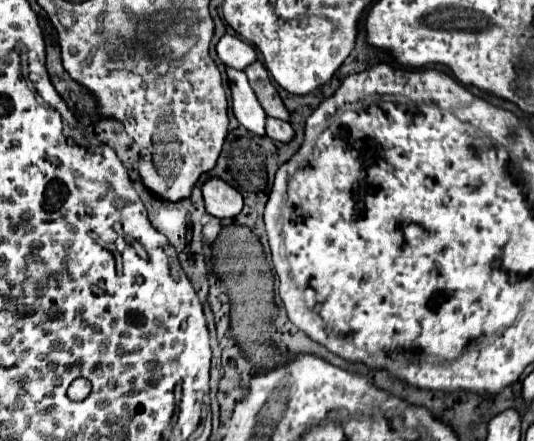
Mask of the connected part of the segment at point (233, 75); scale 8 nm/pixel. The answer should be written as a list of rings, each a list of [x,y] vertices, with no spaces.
[[[226,68],[226,74],[228,74],[228,80],[230,80],[230,90],[232,90],[232,110],[234,110],[234,116],[238,118],[238,122],[258,134],[258,136],[266,136],[266,130],[264,130],[264,120],[268,118],[268,114],[264,112],[264,108],[260,106],[252,86],[248,84],[248,78],[244,72],[240,70],[234,70],[234,68]]]

